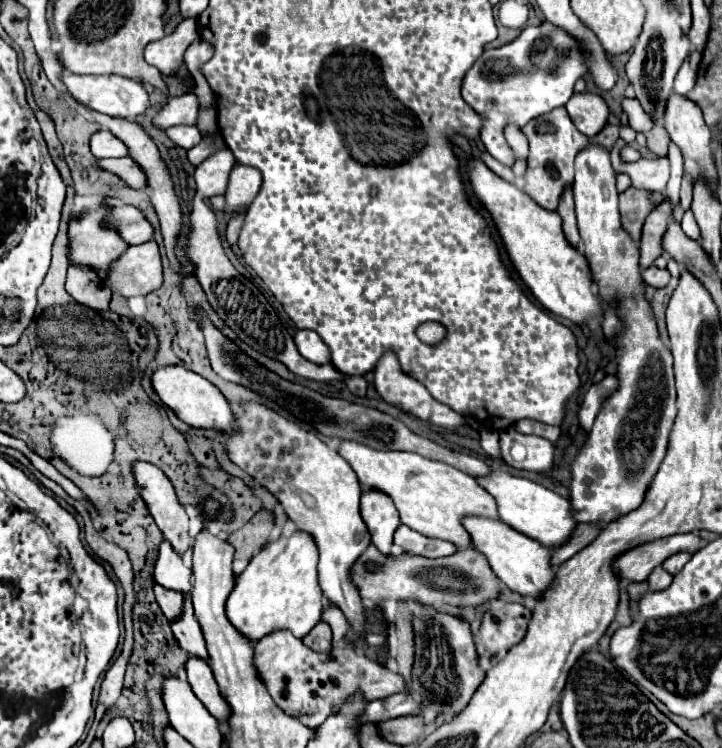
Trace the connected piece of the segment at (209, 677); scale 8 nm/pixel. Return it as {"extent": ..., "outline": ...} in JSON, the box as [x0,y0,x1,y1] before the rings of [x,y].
{"extent":[186,657,230,723],"outline":[[[190,657],[186,661],[186,673],[188,673],[188,681],[190,681],[194,695],[212,713],[212,717],[216,717],[216,721],[226,723],[230,709],[228,709],[224,697],[220,697],[220,689],[216,685],[210,665],[198,657]]]}

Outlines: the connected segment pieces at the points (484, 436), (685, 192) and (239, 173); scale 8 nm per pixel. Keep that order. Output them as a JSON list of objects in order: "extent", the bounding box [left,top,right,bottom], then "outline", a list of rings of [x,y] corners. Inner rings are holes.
[{"extent":[480,429,502,457],"outline":[[[490,429],[480,431],[480,445],[490,457],[502,457],[500,455],[500,443],[498,443],[498,433]]]},{"extent":[680,173,692,211],"outline":[[[684,173],[684,177],[682,177],[682,189],[680,189],[680,201],[682,201],[682,207],[684,207],[684,211],[690,207],[690,203],[692,203],[692,179]]]},{"extent":[224,165,262,221],"outline":[[[240,165],[238,169],[231,171],[228,182],[228,189],[225,197],[228,199],[224,215],[226,221],[238,213],[244,211],[240,207],[248,207],[250,201],[256,197],[262,184],[262,175],[258,169],[254,167],[244,167]]]}]

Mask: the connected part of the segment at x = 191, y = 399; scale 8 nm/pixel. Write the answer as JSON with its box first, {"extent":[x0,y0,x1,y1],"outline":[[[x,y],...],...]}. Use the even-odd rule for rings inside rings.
{"extent":[152,367,236,431],"outline":[[[162,367],[162,369],[154,371],[152,385],[154,385],[156,393],[160,395],[160,399],[178,415],[178,419],[182,419],[190,427],[226,431],[226,429],[234,427],[234,423],[236,423],[236,415],[234,415],[228,399],[222,395],[222,391],[216,385],[212,385],[208,379],[196,375],[194,371],[188,371],[184,367]]]}

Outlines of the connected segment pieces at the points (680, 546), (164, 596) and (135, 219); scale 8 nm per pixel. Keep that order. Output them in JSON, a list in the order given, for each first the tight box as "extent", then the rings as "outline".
[{"extent":[614,533,702,581],"outline":[[[694,533],[656,539],[656,541],[638,545],[636,549],[630,549],[622,557],[618,557],[614,569],[616,573],[620,573],[622,579],[644,581],[648,579],[652,569],[660,567],[666,561],[666,557],[670,557],[672,553],[680,553],[680,551],[696,553],[700,549],[700,541],[702,541],[700,535],[694,535]]]},{"extent":[154,585,184,621],"outline":[[[154,585],[154,593],[156,593],[156,601],[158,601],[162,613],[170,621],[176,621],[176,617],[180,617],[180,613],[184,611],[184,595],[178,591],[166,589],[162,585]]]},{"extent":[108,205,154,245],"outline":[[[114,205],[114,215],[108,219],[108,225],[114,225],[118,233],[130,243],[130,245],[142,245],[152,239],[154,227],[144,217],[144,213],[132,205]]]}]

